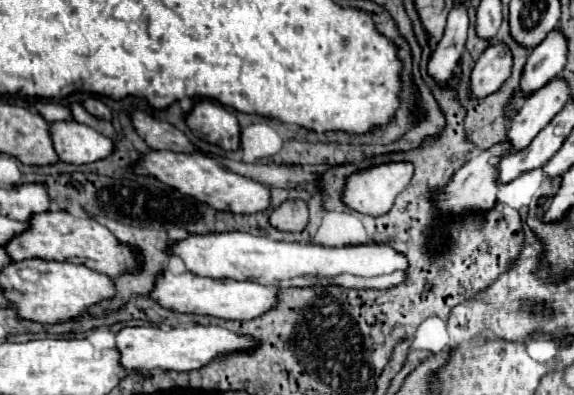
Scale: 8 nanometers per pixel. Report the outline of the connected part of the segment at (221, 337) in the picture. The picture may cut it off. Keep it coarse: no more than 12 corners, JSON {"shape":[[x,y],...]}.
{"shape":[[216,325],[124,327],[126,371],[192,371],[254,341]]}

